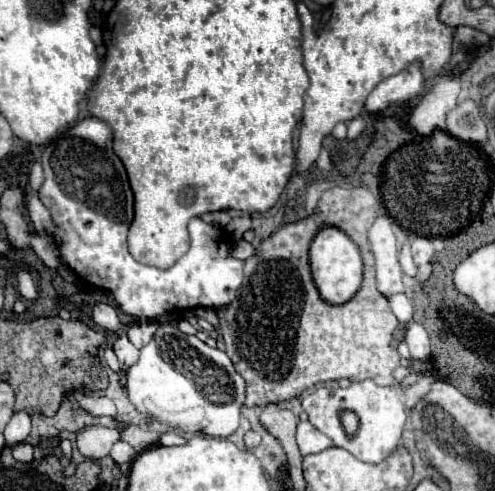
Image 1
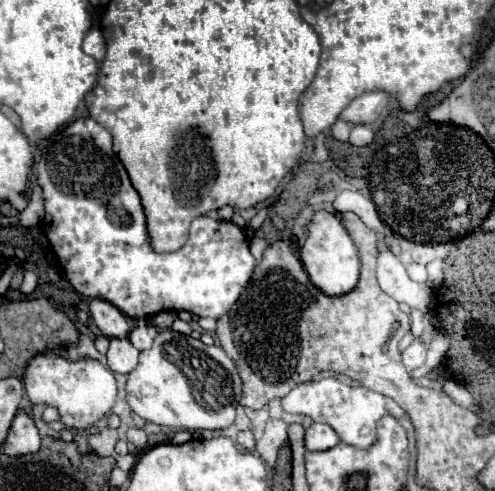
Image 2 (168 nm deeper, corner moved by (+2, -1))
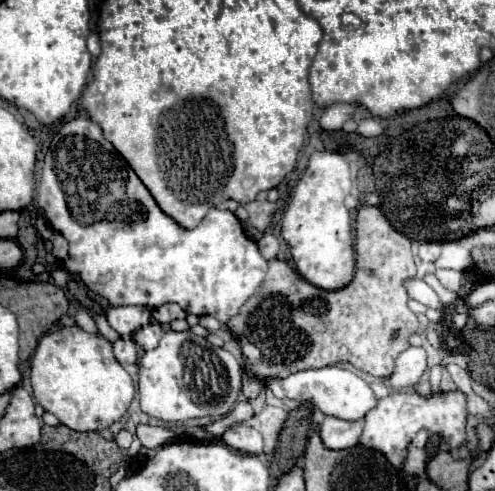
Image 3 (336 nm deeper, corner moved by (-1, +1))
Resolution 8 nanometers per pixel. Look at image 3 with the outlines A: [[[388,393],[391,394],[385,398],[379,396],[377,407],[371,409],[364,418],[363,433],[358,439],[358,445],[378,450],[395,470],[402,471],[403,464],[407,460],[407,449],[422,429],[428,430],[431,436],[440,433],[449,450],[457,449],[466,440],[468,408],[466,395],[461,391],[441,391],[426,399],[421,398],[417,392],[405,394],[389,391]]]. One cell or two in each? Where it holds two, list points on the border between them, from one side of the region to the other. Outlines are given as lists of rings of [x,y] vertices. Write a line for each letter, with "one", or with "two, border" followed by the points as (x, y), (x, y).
A: one

